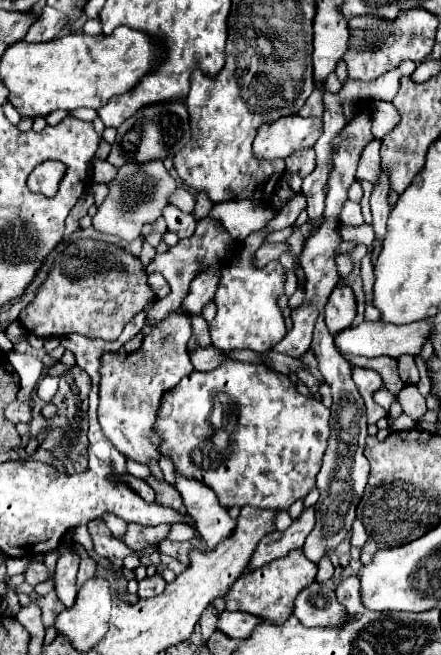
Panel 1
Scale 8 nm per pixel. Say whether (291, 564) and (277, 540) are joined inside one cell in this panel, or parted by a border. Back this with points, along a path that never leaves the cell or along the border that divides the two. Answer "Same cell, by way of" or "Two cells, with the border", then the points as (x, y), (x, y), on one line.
Two cells, with the border (243, 574), (251, 573), (260, 567), (265, 567), (268, 563), (281, 559), (292, 551), (302, 550)

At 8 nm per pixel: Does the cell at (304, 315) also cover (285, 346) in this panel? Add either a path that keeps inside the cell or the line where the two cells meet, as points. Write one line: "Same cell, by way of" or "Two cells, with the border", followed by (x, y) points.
Same cell, by way of (298, 330)

